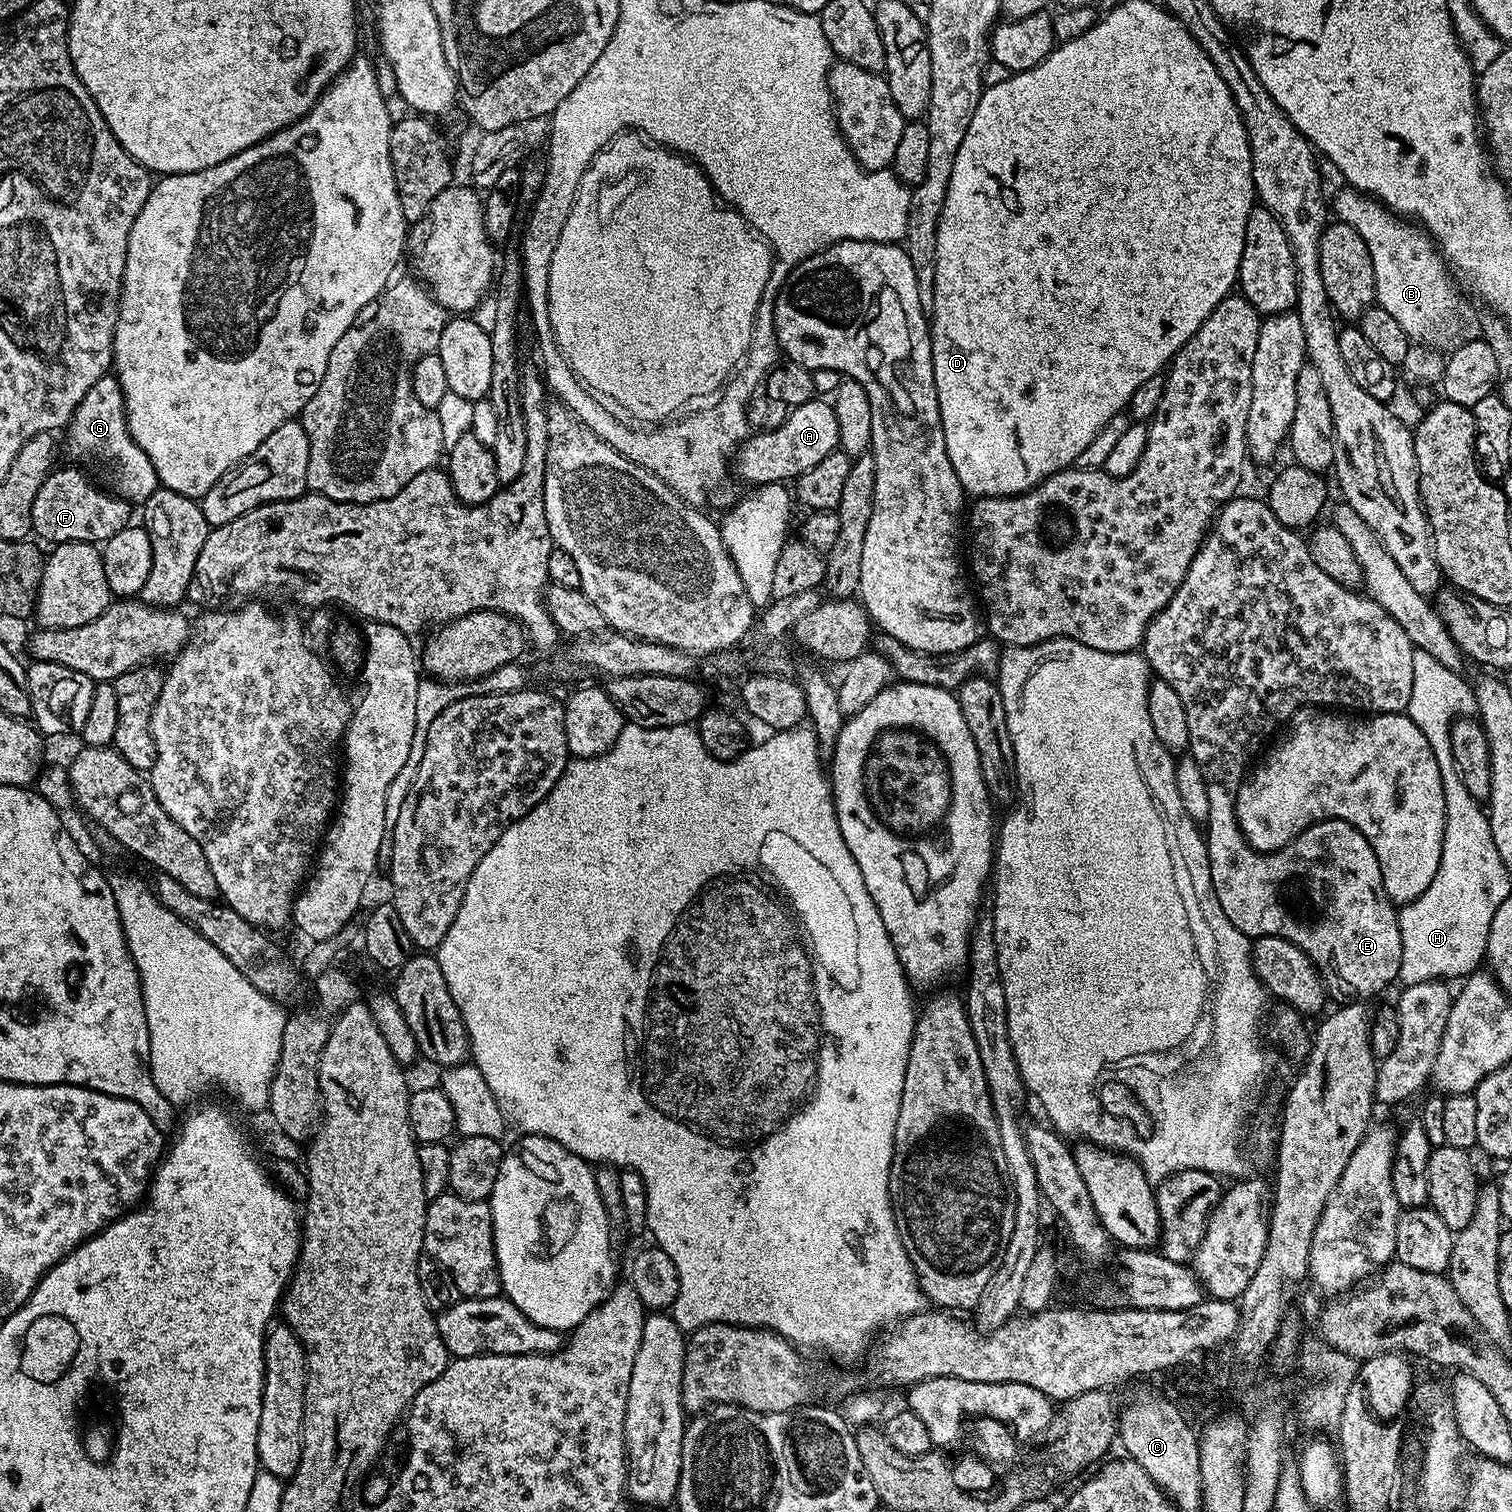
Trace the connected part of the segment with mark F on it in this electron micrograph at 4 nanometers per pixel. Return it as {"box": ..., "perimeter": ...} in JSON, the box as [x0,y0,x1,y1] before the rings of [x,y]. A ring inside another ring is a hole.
{"box":[32,467,134,546],"perimeter":[[[57,467],[49,472],[48,477],[42,482],[38,495],[33,499],[32,532],[40,535],[44,540],[49,540],[49,545],[52,546],[66,542],[99,545],[114,538],[118,530],[129,527],[131,520],[128,519],[134,512],[133,505],[120,496],[109,494],[99,483],[96,485],[80,469],[83,467],[72,467],[76,468]]]}

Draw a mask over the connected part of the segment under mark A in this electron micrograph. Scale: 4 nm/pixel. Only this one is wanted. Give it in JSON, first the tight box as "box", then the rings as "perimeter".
{"box":[734,398,840,486],"perimeter":[[[814,398],[792,409],[784,423],[769,432],[757,431],[749,435],[736,450],[734,472],[748,484],[761,486],[795,481],[806,470],[818,466],[822,458],[840,447],[838,418],[834,418],[831,403],[824,398]]]}

